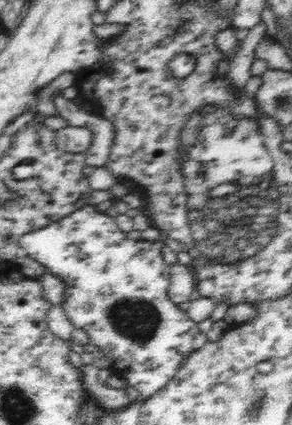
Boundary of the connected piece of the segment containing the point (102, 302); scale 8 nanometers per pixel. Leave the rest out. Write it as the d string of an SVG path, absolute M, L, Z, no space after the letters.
M85 203L80 204L80 207L74 210L73 213L69 213L67 217L63 217L59 221L50 222L49 225L41 227L41 229L35 229L34 231L25 233L23 237L18 238L17 244L22 254L31 257L31 259L35 259L35 261L41 263L43 267L46 267L48 273L56 275L65 282L65 295L63 296L61 306L65 310L67 319L69 319L76 329L84 329L84 331L86 331L89 348L97 353L100 361L103 361L103 363L115 365L115 369L117 369L119 375L113 375L113 377L127 379L127 381L129 381L129 386L134 387L139 392L139 397L142 401L151 397L154 393L159 392L160 389L164 388L165 384L169 384L169 381L171 381L175 373L177 373L181 362L194 351L194 339L200 334L200 331L197 328L197 323L187 316L182 306L171 301L167 295L167 289L169 289L170 285L169 261L163 263L162 259L159 263L145 263L145 259L143 259L143 265L139 265L139 261L125 259L125 261L117 263L117 243L119 243L119 241L133 241L133 237L127 237L125 233L117 229L115 219L110 218L104 214L104 212L98 211L95 205Z

